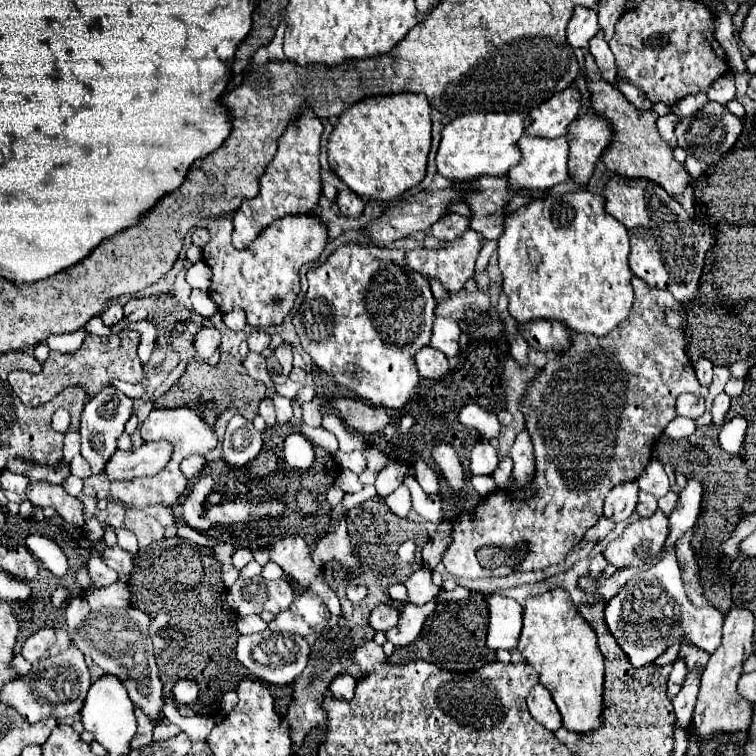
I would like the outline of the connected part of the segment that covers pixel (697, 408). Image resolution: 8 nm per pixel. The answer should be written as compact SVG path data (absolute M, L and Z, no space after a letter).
M681 394L677 398L677 414L687 418L699 418L705 412L705 400L697 394Z

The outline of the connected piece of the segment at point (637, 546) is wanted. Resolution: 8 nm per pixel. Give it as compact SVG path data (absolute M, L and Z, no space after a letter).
M655 512L651 518L631 522L625 532L603 550L603 556L617 570L643 566L643 558L655 558L661 552L667 536L669 520L663 512Z

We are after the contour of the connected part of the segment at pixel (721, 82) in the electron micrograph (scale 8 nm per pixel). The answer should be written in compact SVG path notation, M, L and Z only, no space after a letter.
M723 74L723 78L719 78L711 90L707 90L707 96L709 100L715 100L715 102L721 102L721 104L727 104L731 100L735 100L735 76L733 74Z

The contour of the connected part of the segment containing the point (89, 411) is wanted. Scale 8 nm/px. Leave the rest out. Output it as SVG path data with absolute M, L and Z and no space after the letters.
M103 390L101 394L97 394L85 404L83 416L81 416L81 430L79 430L81 432L81 456L89 462L95 476L103 474L103 466L107 458L111 458L111 454L117 450L115 442L123 434L125 424L131 418L131 414L133 414L133 400L127 398L119 390Z

